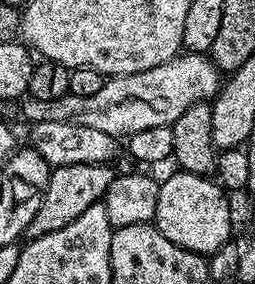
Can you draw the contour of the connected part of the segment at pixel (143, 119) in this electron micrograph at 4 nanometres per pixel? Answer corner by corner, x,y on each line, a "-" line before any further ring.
181,52
171,61
150,71
138,71
125,77
108,77
102,91
95,95
74,95
49,101
25,100
20,113
28,123
57,121
58,123
78,123
78,127
95,127
106,131
106,135
117,139
134,131
146,131
146,127
162,127
176,122
178,115
200,101
211,102
220,91
221,70
216,68
211,56
202,53

